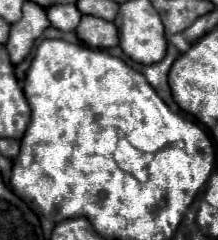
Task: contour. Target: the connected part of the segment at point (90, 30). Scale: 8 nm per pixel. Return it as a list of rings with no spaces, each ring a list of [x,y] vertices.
[[[82,16],[76,34],[90,48],[112,48],[118,44],[118,28],[98,16]]]

